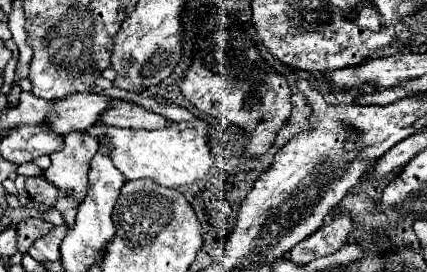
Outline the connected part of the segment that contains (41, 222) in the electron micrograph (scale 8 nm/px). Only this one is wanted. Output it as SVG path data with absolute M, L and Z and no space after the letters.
M29 217L25 221L21 221L17 225L19 231L19 251L25 253L41 235L45 235L45 231L51 231L55 225L45 221L45 219L37 219L37 217Z

